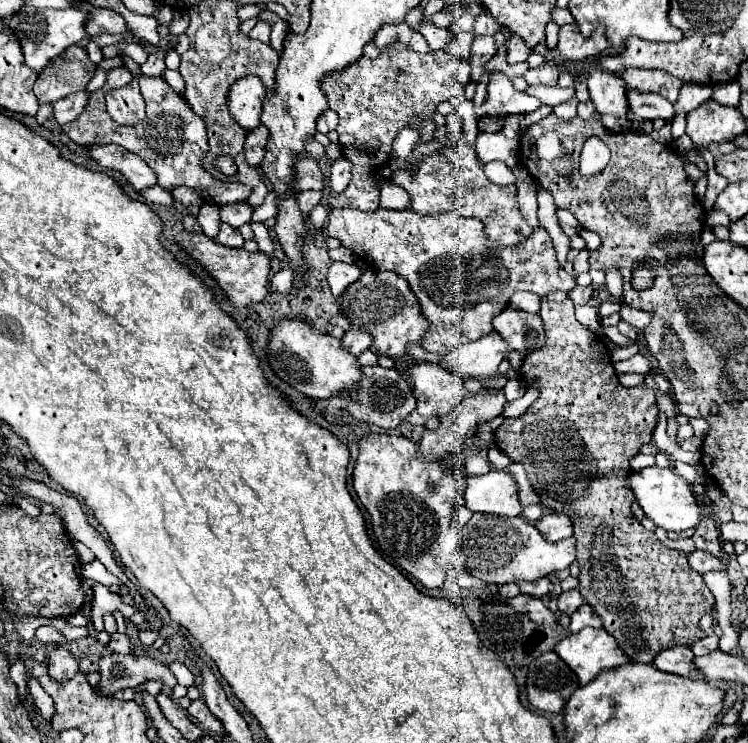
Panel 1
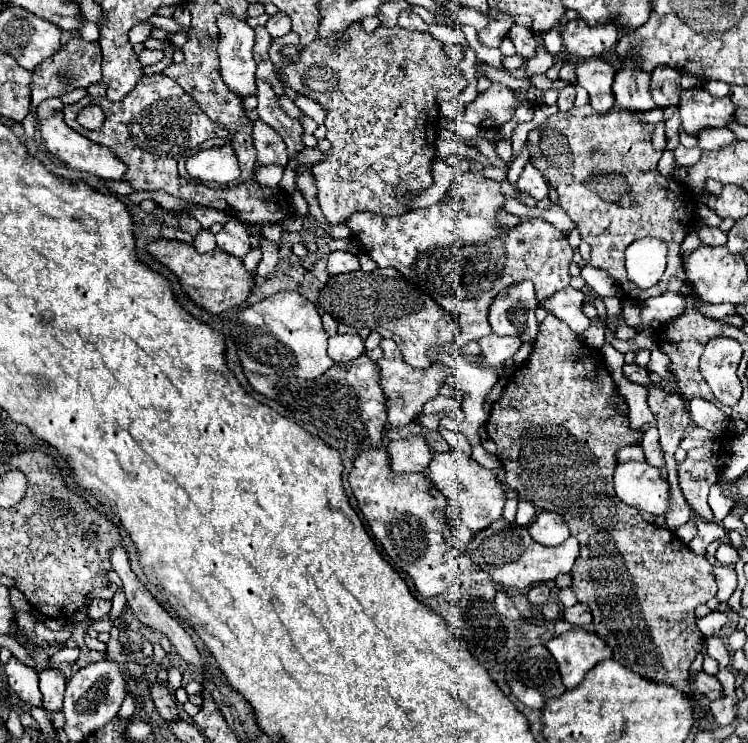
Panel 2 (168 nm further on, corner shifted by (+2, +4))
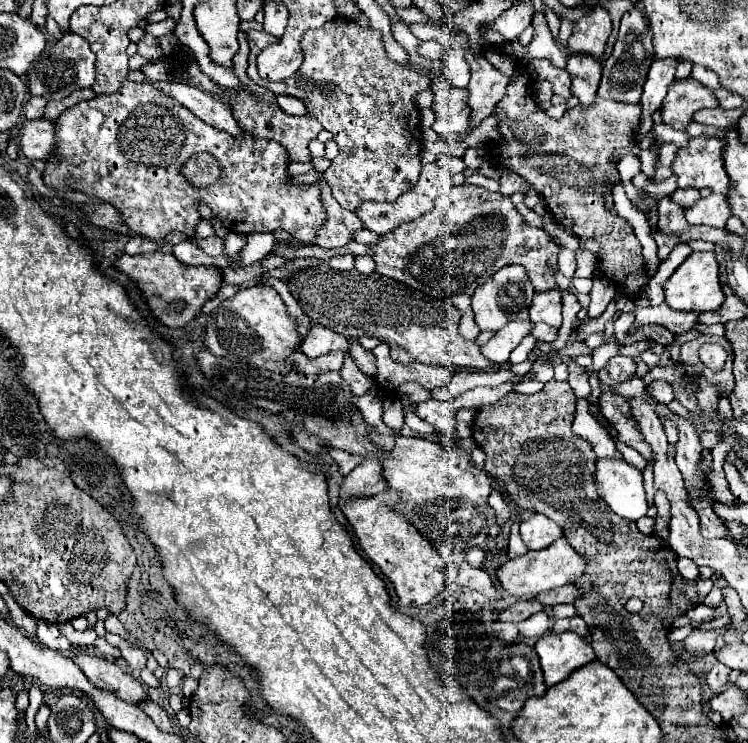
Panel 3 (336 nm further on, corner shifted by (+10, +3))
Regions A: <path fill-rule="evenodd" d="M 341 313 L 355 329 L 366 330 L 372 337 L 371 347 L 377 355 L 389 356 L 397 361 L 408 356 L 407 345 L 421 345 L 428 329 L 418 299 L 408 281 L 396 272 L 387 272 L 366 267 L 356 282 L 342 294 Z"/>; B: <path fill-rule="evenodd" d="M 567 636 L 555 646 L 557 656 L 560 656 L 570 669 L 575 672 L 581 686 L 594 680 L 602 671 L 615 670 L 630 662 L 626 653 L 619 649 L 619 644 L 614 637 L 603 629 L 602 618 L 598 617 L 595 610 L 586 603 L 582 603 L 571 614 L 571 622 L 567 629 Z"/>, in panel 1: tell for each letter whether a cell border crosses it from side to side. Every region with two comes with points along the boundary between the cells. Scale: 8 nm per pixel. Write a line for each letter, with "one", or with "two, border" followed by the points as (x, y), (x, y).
A: one
B: two, border (602, 628), (586, 626), (578, 631), (567, 632)

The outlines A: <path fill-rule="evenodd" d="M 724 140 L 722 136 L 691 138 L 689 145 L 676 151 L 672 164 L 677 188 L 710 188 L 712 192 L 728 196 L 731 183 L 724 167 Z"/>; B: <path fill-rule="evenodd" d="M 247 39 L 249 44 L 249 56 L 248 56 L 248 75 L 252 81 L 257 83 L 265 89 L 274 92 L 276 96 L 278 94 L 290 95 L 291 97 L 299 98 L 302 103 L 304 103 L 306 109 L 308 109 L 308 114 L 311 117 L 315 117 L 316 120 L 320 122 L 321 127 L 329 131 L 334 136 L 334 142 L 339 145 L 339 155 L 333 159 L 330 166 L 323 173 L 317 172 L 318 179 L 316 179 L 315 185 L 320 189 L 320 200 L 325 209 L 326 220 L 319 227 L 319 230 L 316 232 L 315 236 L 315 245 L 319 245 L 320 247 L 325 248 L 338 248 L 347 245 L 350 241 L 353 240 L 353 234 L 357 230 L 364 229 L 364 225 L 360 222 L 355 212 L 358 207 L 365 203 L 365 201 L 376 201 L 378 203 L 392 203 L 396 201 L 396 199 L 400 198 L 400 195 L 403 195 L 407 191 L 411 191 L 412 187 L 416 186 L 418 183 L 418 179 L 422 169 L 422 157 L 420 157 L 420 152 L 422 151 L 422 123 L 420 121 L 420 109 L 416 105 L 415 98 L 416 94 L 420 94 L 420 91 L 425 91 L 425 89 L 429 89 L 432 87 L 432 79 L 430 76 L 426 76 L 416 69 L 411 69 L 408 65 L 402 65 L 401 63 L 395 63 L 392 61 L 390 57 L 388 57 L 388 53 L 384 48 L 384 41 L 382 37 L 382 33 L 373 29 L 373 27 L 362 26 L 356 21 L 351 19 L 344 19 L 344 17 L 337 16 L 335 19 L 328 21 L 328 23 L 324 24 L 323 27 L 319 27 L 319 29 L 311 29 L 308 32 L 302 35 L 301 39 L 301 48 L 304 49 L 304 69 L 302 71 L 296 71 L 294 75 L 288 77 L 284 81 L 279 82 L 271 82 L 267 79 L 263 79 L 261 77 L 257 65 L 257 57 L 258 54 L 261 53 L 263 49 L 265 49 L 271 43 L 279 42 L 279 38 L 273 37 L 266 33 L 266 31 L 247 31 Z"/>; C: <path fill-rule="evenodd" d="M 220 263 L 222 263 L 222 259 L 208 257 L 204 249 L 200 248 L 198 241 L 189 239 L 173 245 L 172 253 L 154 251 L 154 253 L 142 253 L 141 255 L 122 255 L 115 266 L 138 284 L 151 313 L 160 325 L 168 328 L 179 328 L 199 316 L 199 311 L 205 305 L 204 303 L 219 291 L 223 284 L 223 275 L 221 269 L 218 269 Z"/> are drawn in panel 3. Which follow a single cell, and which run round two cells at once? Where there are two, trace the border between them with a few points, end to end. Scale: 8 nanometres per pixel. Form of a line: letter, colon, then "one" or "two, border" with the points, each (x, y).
A: one
B: two, border (323, 173), (331, 195), (344, 208), (354, 212)
C: two, border (171, 253), (186, 264), (213, 264), (217, 268)

